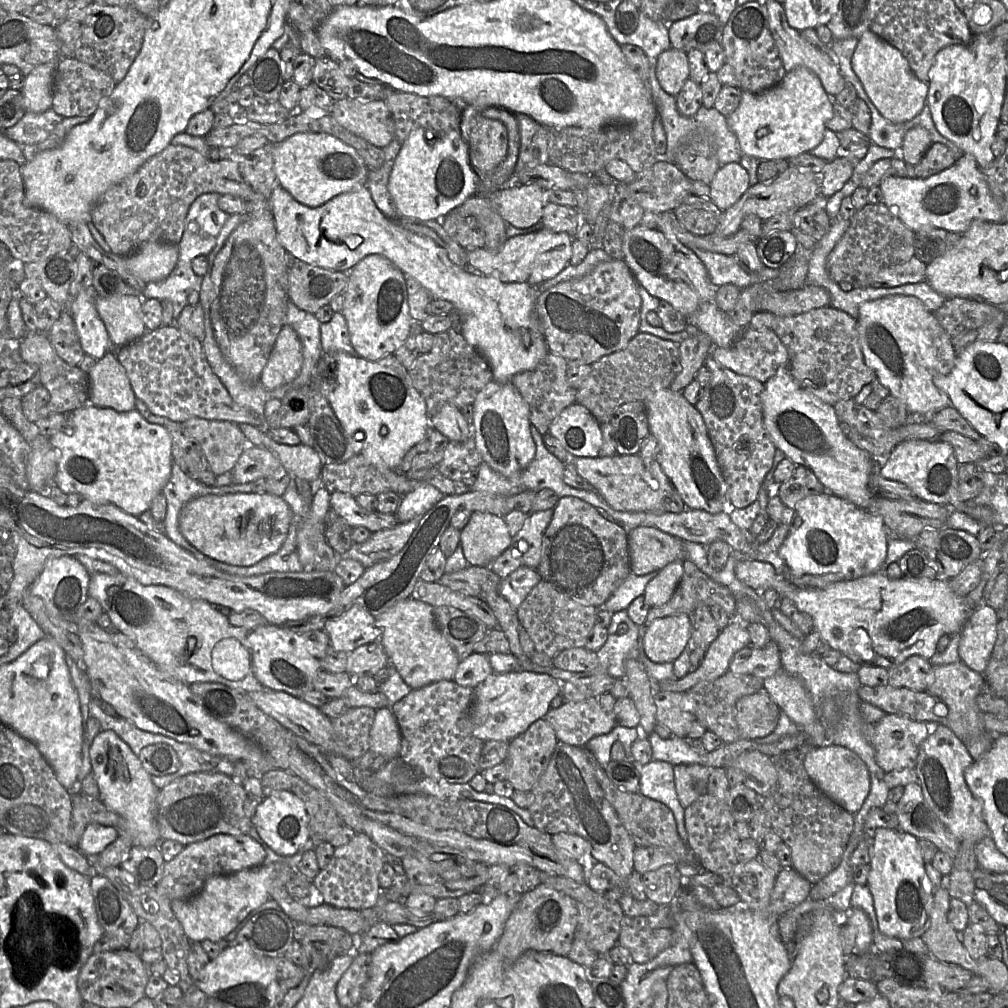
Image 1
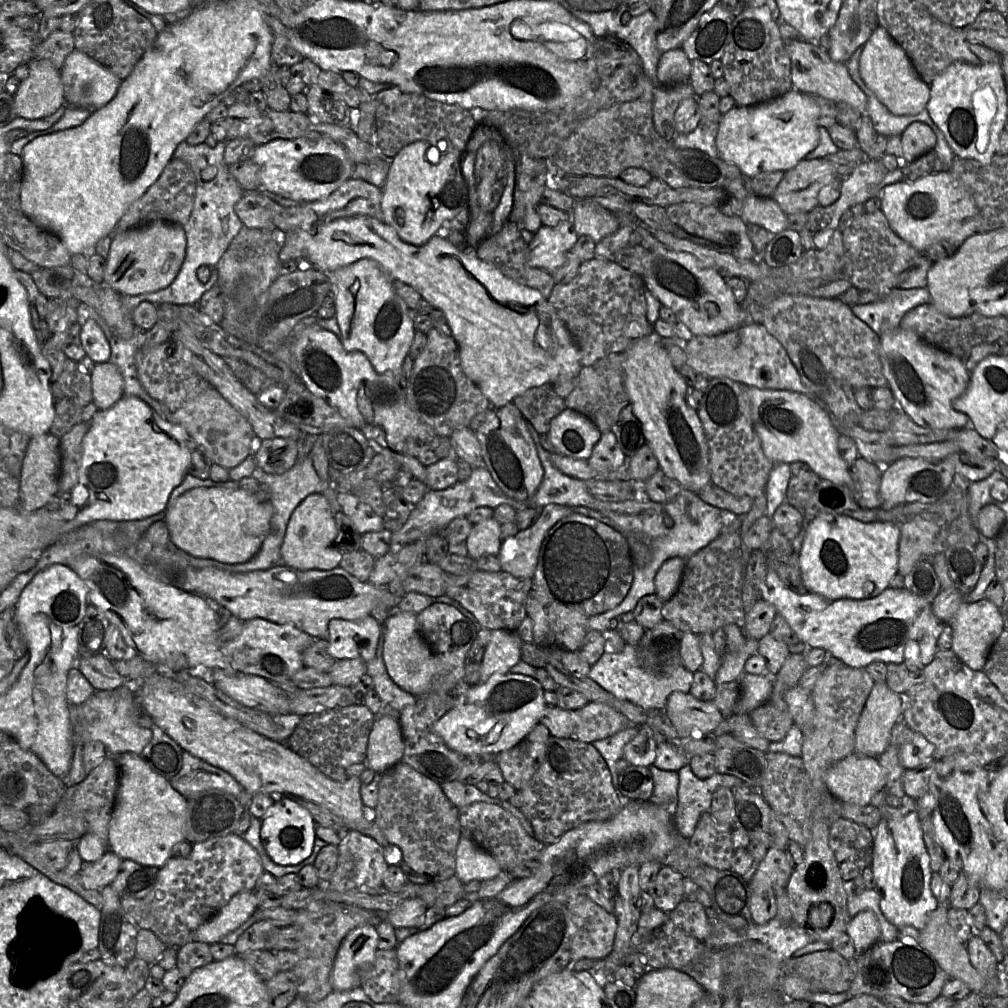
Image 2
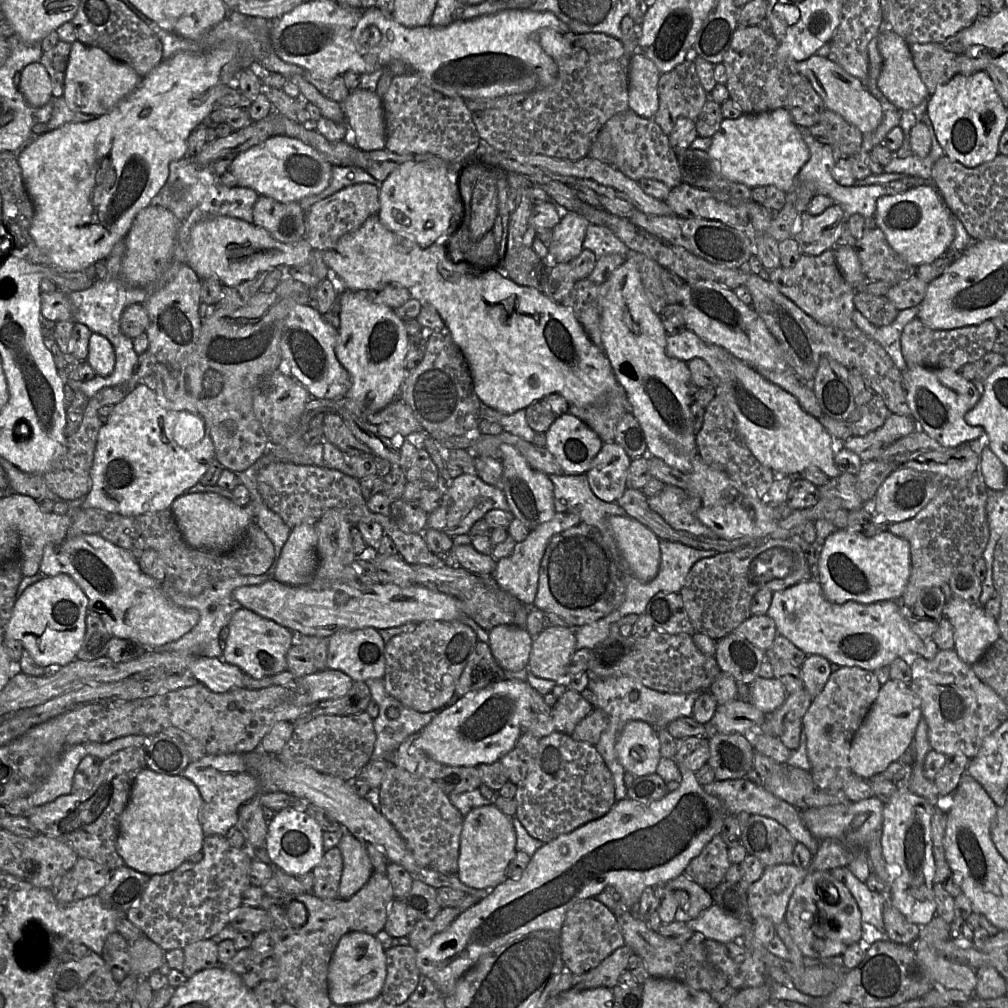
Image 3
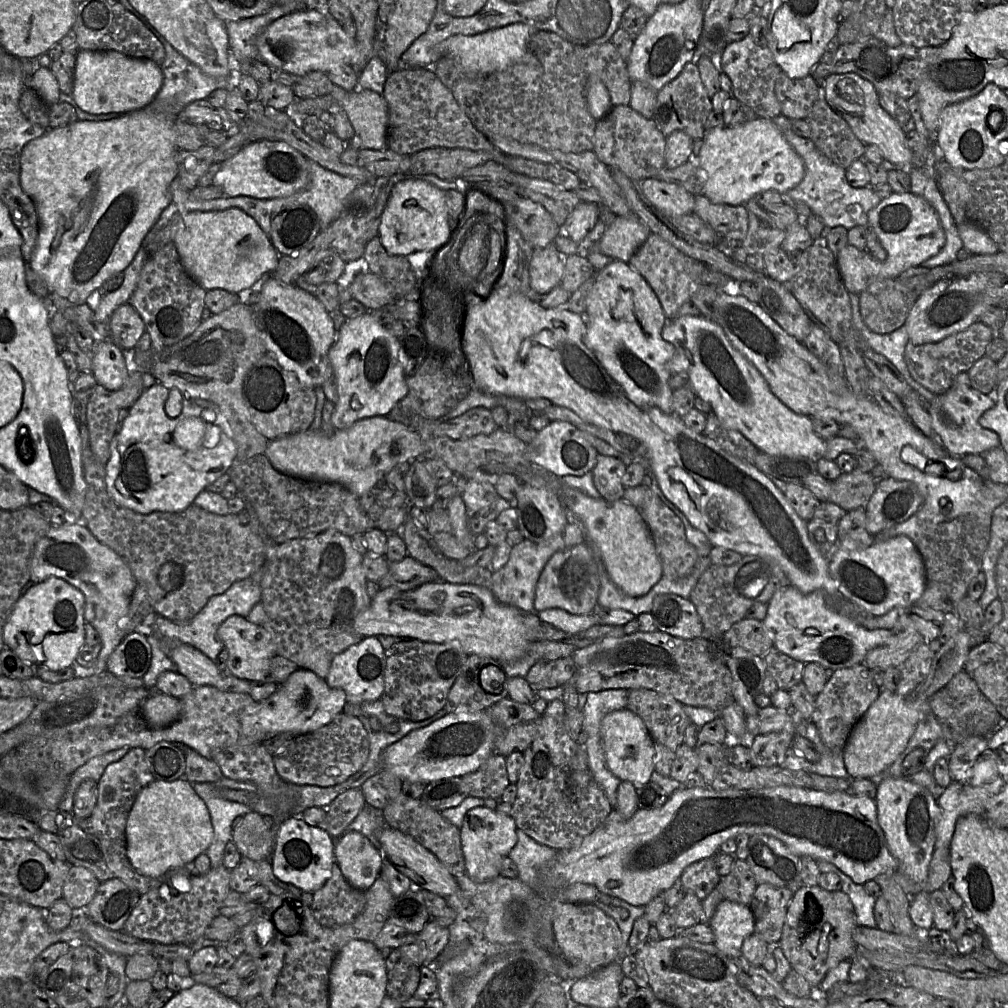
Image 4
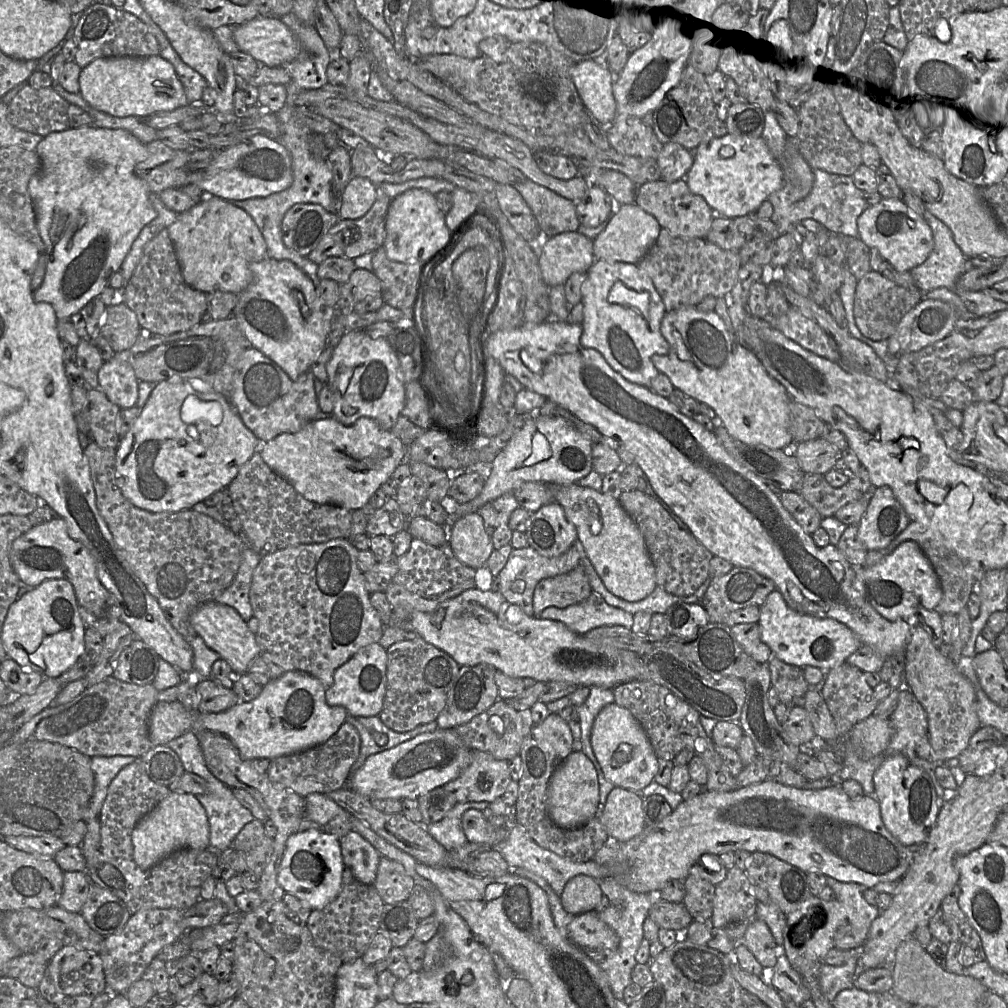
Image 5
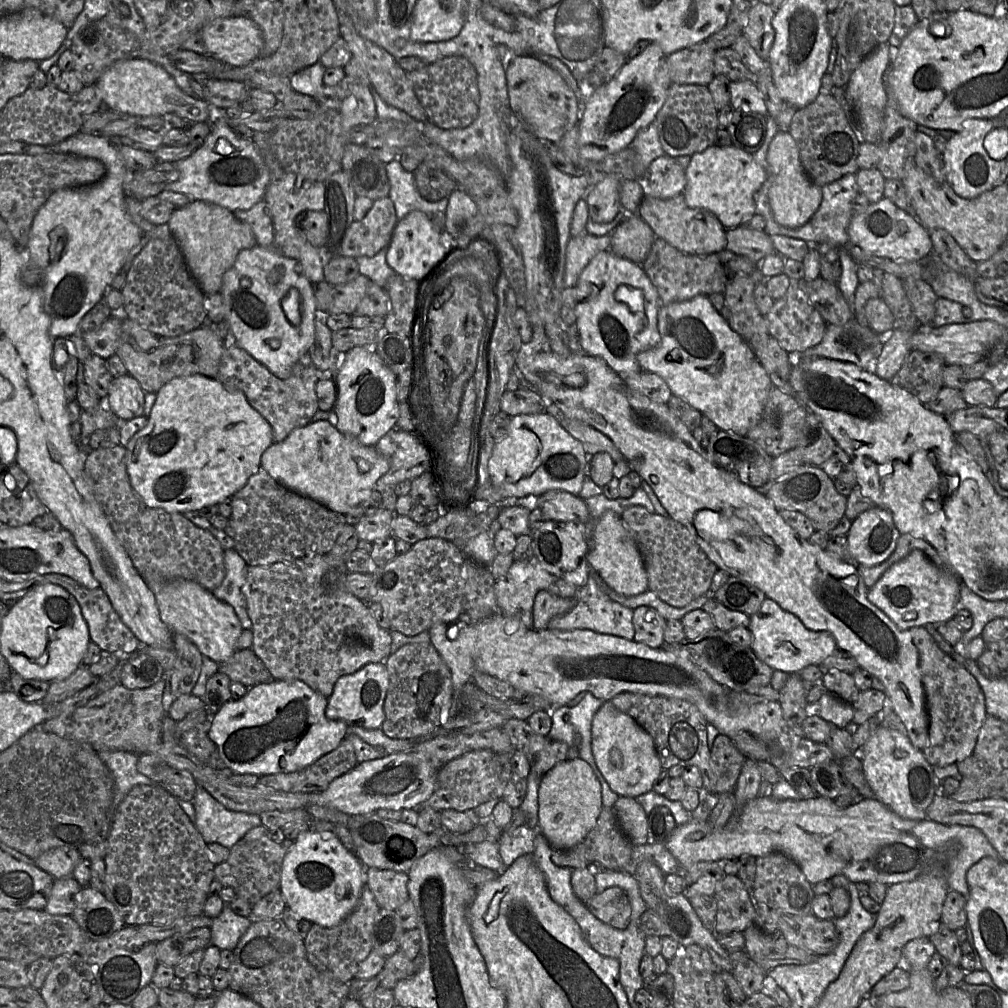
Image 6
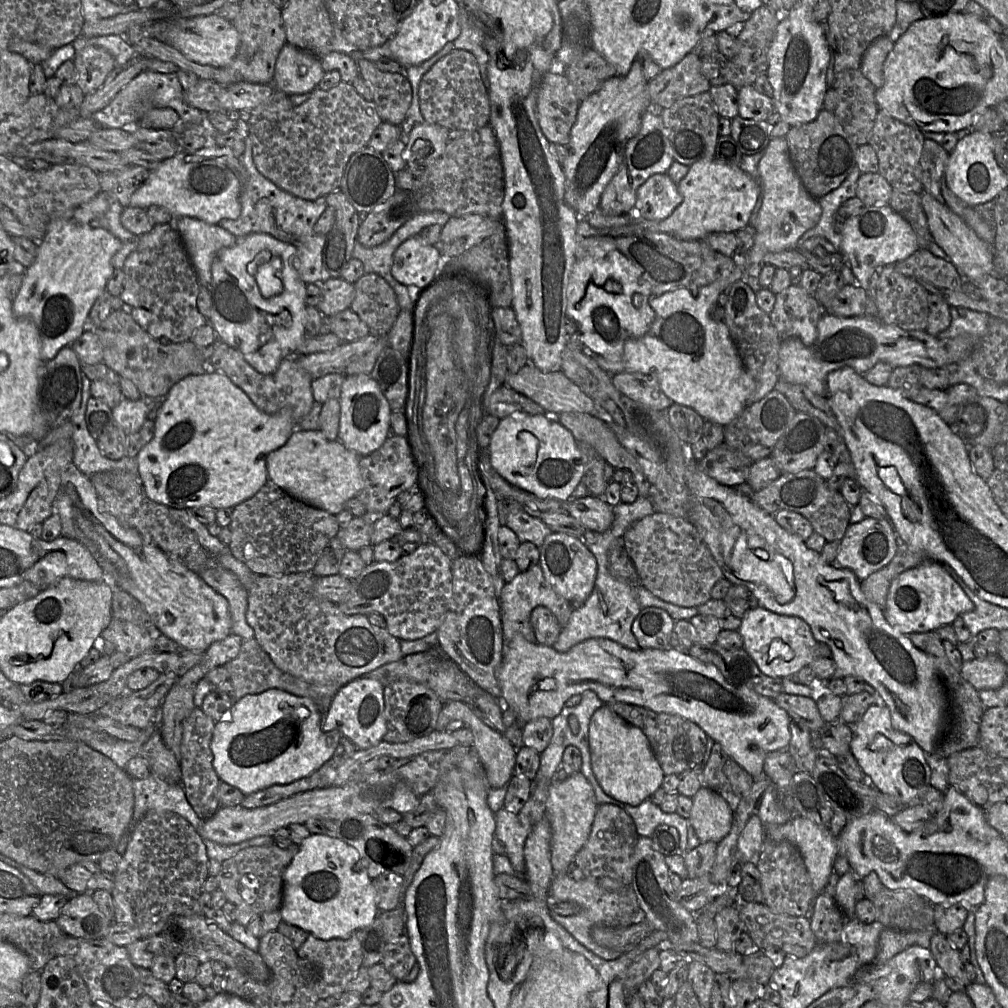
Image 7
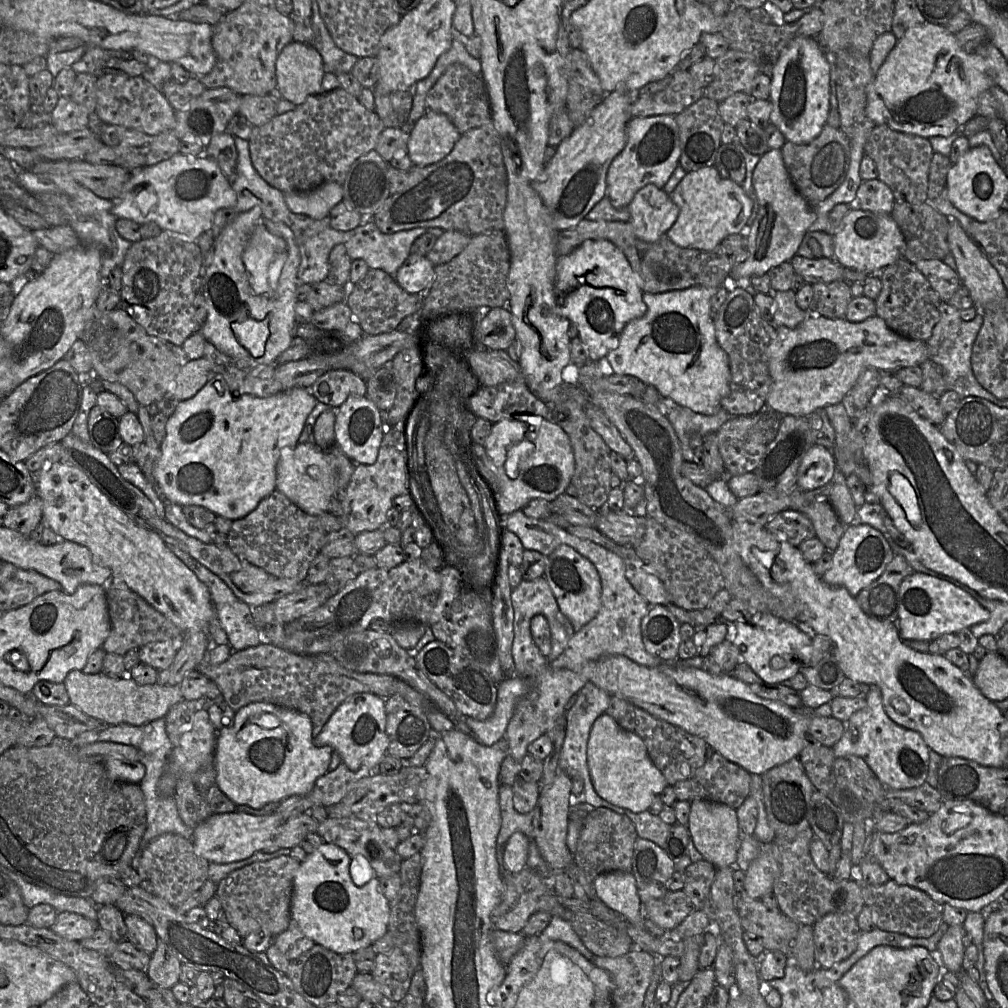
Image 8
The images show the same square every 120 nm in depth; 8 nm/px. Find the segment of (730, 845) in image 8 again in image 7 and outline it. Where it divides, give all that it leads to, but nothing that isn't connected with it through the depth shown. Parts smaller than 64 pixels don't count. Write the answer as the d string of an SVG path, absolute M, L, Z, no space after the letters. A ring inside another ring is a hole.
M701 787L692 797L688 822L693 826L700 842L719 843L730 831L734 812L714 790Z

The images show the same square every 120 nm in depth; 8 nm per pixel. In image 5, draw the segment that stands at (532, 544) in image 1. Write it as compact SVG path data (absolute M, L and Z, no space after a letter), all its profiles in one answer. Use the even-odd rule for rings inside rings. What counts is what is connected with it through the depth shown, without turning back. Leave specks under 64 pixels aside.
M575 544L557 557L542 556L530 545L522 549L513 549L505 567L493 579L492 590L499 592L508 603L517 605L527 616L533 617L533 597L537 584L543 579L570 572L580 564L580 556L581 553Z

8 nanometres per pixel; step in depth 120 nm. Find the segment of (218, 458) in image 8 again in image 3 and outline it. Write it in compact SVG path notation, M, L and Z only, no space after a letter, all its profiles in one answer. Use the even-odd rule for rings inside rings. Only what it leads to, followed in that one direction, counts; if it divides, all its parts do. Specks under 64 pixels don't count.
M139 384L123 400L114 405L108 420L103 423L100 428L91 470L92 486L89 493L81 499L79 509L100 509L125 516L138 516L170 510L173 502L178 497L187 493L187 491L197 483L200 483L200 479L208 470L214 459L216 459L214 445L209 431L206 429L204 420L200 416L191 412L167 410L159 403L158 395L154 390L144 384Z

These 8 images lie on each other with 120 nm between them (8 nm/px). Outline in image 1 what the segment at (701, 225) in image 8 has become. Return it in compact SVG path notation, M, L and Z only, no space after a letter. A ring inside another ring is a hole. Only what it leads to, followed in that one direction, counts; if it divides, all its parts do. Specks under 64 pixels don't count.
M798 67L764 92L743 91L738 108L726 116L726 120L738 139L743 155L760 160L789 160L816 148L822 142L826 124L832 117L832 96L827 94L814 72Z

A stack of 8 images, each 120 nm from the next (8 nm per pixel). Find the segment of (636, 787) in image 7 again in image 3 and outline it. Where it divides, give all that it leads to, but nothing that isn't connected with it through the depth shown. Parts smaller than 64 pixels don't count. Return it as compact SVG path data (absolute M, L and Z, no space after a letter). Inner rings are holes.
M629 721L621 730L615 751L625 771L635 777L653 774L661 758L657 730L643 721Z

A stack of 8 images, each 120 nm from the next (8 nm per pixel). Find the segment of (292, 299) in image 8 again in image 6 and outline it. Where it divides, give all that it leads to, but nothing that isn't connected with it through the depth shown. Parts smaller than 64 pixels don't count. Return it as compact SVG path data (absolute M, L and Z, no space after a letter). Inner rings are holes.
M260 245L244 249L239 252L232 267L224 273L219 292L225 306L225 321L237 344L275 376L281 379L288 378L297 360L309 353L315 338L317 312L315 296L312 283L304 275L298 273L298 261ZM288 294L300 300L301 322L299 325L293 325L288 320L283 308L283 300Z

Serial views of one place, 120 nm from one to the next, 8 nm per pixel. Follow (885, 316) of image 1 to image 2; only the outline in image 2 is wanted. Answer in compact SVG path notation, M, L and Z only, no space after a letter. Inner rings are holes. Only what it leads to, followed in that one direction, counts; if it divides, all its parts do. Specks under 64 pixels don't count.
M899 327L879 336L882 371L887 379L899 410L916 424L931 429L963 429L971 426L969 417L952 406L953 400L963 395L970 383L970 373L960 358L924 342L915 332Z

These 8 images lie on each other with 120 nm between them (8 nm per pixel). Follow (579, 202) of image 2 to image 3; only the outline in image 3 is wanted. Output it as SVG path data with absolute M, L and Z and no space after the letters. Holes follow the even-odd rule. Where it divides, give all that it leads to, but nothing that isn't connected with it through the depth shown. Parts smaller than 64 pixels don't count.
M590 223L586 230L583 248L592 251L596 258L609 254L626 257L629 249L609 228Z

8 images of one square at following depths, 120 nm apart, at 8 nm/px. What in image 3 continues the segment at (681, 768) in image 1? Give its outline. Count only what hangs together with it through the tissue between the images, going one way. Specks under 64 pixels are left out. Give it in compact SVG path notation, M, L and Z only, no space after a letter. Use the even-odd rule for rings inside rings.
M748 779L725 781L715 780L708 785L702 786L702 788L707 794L718 798L727 813L737 816L741 812L747 812L749 814L771 818L784 826L796 842L804 844L812 856L816 854L820 841L812 836L812 834L807 830L797 807L778 799L771 793L767 792L764 788L757 786Z

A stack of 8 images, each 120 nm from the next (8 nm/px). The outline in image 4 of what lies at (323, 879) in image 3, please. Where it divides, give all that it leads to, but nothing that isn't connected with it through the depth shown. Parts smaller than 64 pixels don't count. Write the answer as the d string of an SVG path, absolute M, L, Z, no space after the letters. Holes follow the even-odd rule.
M335 862L326 883L314 892L312 911L319 924L338 927L353 922L365 906L365 891L352 887Z

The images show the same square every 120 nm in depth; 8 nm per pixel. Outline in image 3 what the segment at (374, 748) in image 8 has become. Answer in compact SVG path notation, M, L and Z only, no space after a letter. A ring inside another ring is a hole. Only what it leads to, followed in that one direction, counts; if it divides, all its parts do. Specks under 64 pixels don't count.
M374 628L338 631L329 637L326 665L328 669L345 673L354 682L384 678L386 671L385 643L378 630Z

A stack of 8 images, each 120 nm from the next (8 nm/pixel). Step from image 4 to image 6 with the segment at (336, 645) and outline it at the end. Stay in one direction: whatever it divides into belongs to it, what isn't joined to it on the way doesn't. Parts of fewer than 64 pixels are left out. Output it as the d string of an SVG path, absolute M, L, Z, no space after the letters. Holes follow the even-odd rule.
M328 553L290 562L249 566L243 592L252 622L252 649L274 679L300 680L329 698L341 676L352 674L368 663L384 662L391 654L389 631L378 625L366 601L346 589L348 573L346 561L334 561Z

